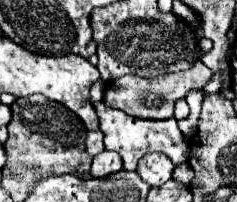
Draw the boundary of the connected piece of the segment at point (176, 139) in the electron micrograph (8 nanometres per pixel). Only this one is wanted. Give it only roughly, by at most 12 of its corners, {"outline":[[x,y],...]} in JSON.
{"outline":[[95,104],[105,148],[135,170],[149,152],[189,158],[175,118],[139,120]]}

